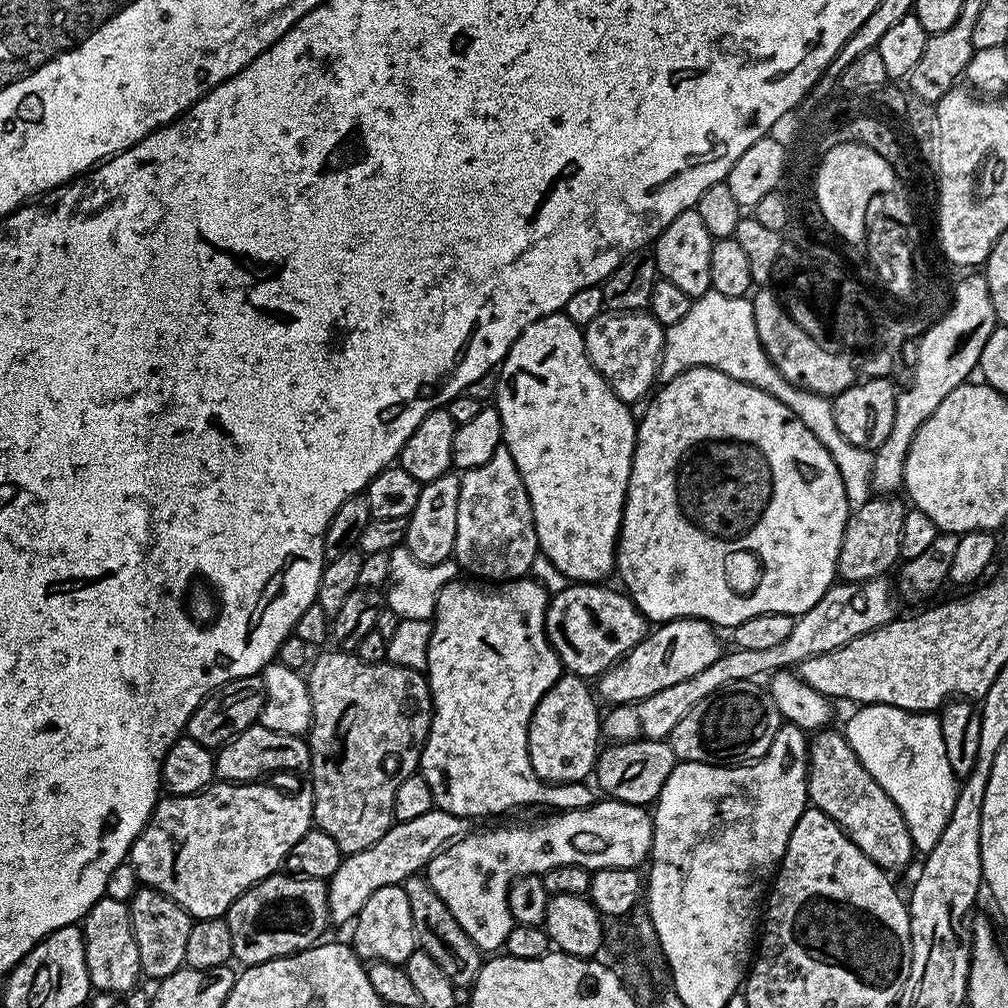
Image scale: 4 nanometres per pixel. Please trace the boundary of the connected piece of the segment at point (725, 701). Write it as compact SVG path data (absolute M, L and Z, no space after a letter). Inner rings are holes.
M729 686L721 691L715 692L710 698L698 702L678 726L674 726L670 737L670 743L677 761L689 760L690 762L702 762L703 764L715 764L717 766L739 766L751 764L760 760L770 750L770 746L779 730L782 717L776 705L772 703L767 695L755 692L752 686Z

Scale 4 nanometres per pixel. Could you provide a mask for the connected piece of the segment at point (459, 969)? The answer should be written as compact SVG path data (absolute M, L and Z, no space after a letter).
M419 875L411 876L404 881L402 887L406 890L406 898L410 898L410 918L414 918L414 930L416 931L416 943L419 951L430 954L438 966L442 966L442 971L446 973L446 978L457 990L471 989L475 984L480 966L482 963L482 953L479 946L458 926L458 918L446 910L442 898L434 894L434 890L429 886L427 879Z

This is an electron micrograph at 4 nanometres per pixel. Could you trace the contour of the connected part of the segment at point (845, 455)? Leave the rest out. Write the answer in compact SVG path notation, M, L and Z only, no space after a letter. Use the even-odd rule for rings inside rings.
M707 292L693 299L682 322L674 322L674 326L665 328L659 379L664 382L673 380L678 378L678 374L691 368L722 370L722 374L730 374L730 378L746 382L778 398L778 402L785 404L804 423L806 430L810 430L810 434L814 434L814 438L818 438L818 442L826 446L830 458L834 458L834 466L838 466L838 474L846 490L849 509L861 508L866 501L872 499L872 452L842 438L842 430L838 430L838 422L834 422L834 410L829 397L797 388L789 380L782 378L782 374L776 369L774 362L770 362L766 350L760 345L758 326L754 326L754 306L748 296L726 298L726 294Z

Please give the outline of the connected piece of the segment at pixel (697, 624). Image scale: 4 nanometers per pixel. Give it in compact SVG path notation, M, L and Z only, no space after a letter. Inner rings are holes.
M670 620L653 627L623 660L599 677L599 699L608 706L634 702L650 698L650 694L658 694L658 690L666 690L666 686L675 686L677 682L699 674L720 657L722 645L716 635L717 629L706 620Z

